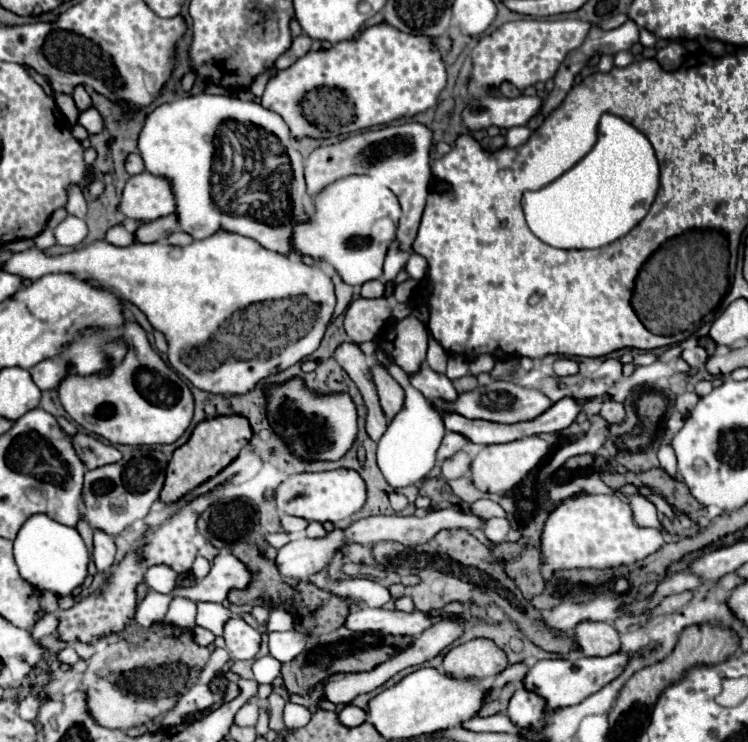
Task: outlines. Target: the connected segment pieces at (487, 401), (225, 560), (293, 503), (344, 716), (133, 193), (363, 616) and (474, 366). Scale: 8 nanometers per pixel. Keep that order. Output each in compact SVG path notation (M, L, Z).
M494 380L492 384L484 386L484 388L476 388L472 392L460 394L456 402L432 402L436 410L440 412L458 412L466 418L480 418L480 420L488 420L488 422L500 422L500 424L516 424L516 422L528 422L534 420L536 416L544 414L554 402L548 400L548 396L544 396L544 392L536 390L536 388L522 388L514 382L504 382L504 380Z
M220 554L212 562L212 570L206 578L188 588L174 588L172 596L184 596L194 602L224 602L230 588L246 588L252 574L232 554Z
M330 470L318 474L294 474L286 478L274 494L278 510L284 514L306 518L308 522L340 522L348 520L354 512L358 512L366 502L366 484L356 470Z
M352 704L344 706L342 712L338 712L338 720L344 724L344 726L360 726L362 722L368 720L368 714Z
M144 170L126 182L120 210L138 222L152 222L176 212L176 198L168 180Z
M362 608L358 612L350 612L344 626L352 632L382 632L382 634L400 634L400 636L420 636L426 628L436 624L440 618L430 618L428 614L414 610L412 614L408 612L398 612L398 610L384 610L384 608Z
M480 356L470 364L470 374L478 376L482 372L492 372L492 368L494 368L494 358L492 356Z

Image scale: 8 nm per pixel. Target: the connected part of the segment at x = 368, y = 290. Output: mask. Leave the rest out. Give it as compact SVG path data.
M370 280L368 284L362 286L364 298L380 298L382 294L384 294L384 284L380 280Z

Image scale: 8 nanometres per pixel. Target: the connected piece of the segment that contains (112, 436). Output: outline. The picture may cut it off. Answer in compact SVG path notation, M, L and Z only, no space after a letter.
M128 322L122 338L128 344L128 354L122 360L122 364L116 366L110 376L94 374L94 376L82 378L76 374L68 374L58 388L60 402L74 422L84 426L88 432L106 438L112 444L134 444L134 446L138 444L174 444L192 422L194 396L188 384L182 382L182 378L172 368L168 368L166 362L152 350L146 338L146 332L142 330L140 324Z

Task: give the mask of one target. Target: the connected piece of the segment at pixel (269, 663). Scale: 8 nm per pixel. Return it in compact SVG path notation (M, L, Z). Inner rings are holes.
M264 656L264 658L258 658L254 660L254 666L252 666L252 672L254 672L254 680L258 684L272 684L274 678L278 676L280 672L280 662L272 656Z

